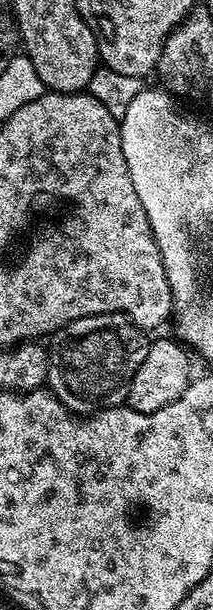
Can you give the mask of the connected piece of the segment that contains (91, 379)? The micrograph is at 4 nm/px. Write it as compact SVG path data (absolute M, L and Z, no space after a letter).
M96 314L75 320L52 335L48 343L48 389L74 416L92 416L98 410L120 406L129 397L129 385L149 351L141 327L124 314Z

